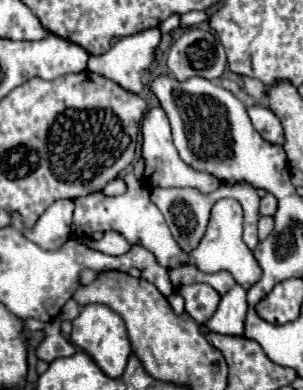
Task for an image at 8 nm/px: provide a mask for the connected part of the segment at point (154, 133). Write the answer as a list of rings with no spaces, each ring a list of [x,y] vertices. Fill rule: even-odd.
[[[154,106],[146,112],[142,118],[142,160],[144,160],[144,182],[152,188],[198,188],[202,194],[214,192],[214,188],[220,186],[220,182],[206,174],[190,168],[174,148],[168,116],[160,106]]]

